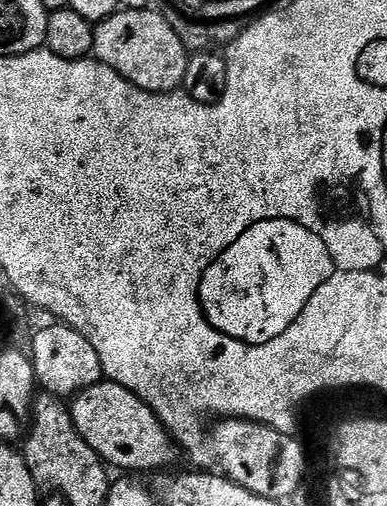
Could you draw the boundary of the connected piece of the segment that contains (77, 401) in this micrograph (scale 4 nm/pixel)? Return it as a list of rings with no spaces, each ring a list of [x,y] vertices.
[[[100,381],[74,396],[70,400],[69,406],[75,428],[81,433],[81,437],[85,437],[87,444],[101,456],[104,463],[112,468],[120,467],[123,470],[120,472],[123,473],[139,473],[135,471],[157,471],[156,473],[159,473],[167,469],[162,469],[162,467],[167,467],[174,461],[177,447],[170,433],[163,426],[161,420],[155,416],[155,410],[148,407],[129,389],[110,381]]]

